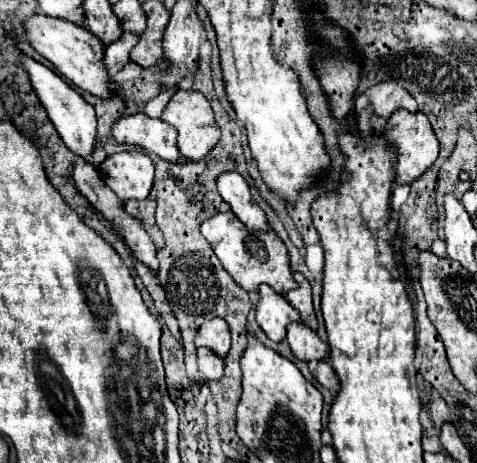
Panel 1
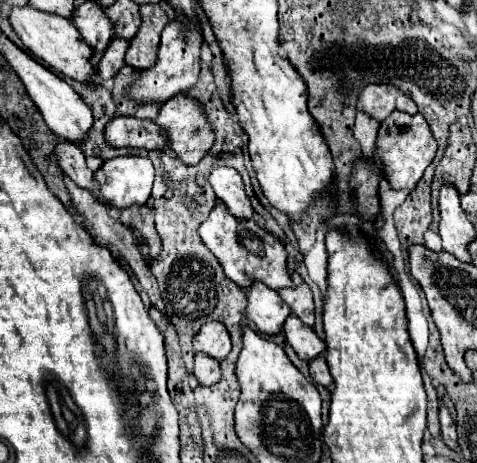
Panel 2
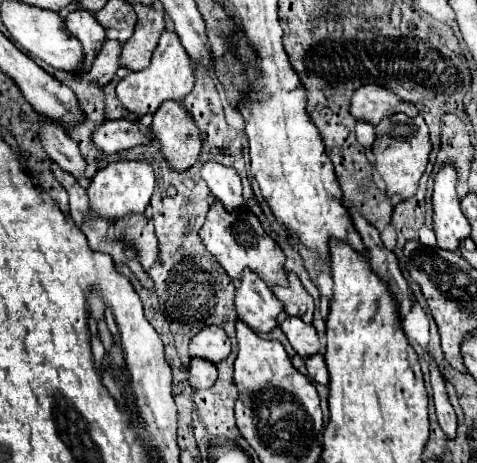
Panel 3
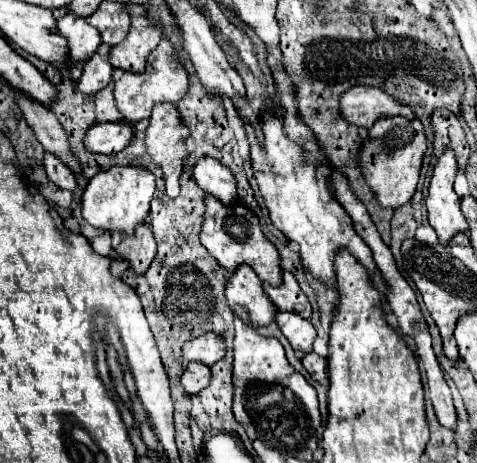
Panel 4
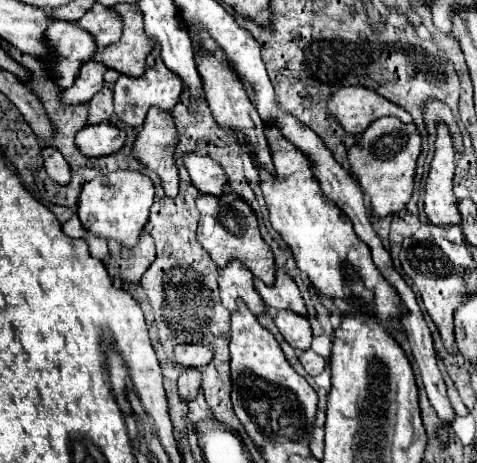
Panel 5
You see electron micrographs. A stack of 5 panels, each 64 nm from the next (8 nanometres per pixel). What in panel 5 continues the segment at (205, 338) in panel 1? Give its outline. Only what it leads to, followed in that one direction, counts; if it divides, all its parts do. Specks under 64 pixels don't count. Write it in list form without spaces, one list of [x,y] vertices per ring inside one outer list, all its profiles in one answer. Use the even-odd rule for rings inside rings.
[[[180,344],[174,348],[174,356],[184,368],[204,368],[212,360],[212,348],[202,344]]]

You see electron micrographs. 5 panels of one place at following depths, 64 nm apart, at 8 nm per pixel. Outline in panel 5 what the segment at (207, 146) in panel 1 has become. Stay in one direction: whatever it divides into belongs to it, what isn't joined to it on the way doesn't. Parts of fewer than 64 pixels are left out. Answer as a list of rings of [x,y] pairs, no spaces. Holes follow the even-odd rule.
[[[150,108],[144,130],[138,134],[134,146],[134,156],[162,178],[164,192],[170,198],[178,194],[178,166],[174,160],[178,138],[180,134],[174,126],[172,112]]]

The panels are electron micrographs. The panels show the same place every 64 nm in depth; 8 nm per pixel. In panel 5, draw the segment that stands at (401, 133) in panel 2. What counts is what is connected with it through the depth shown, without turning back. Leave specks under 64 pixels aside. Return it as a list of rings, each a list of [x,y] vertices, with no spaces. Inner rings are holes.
[[[378,118],[370,128],[360,136],[362,144],[356,144],[348,152],[348,160],[356,182],[362,192],[370,198],[372,212],[380,218],[394,214],[406,206],[414,190],[416,160],[422,150],[422,136],[416,124],[404,124],[398,118]]]

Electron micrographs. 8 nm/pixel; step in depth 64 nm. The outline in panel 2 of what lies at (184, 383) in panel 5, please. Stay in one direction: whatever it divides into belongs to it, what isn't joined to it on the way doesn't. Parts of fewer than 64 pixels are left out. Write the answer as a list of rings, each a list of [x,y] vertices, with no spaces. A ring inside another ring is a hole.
[[[204,352],[196,354],[196,364],[194,364],[194,376],[202,386],[210,386],[222,378],[220,372],[220,362],[204,356]]]

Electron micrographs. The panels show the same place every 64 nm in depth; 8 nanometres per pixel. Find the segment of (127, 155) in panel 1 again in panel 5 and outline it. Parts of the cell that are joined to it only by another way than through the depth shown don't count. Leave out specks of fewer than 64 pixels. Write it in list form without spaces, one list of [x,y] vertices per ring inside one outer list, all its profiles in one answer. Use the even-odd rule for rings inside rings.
[[[116,170],[104,176],[96,176],[94,180],[82,186],[82,192],[78,198],[78,218],[90,234],[106,240],[114,238],[120,244],[132,248],[138,242],[140,232],[144,230],[144,224],[148,222],[152,198],[154,198],[152,178],[140,172]]]

